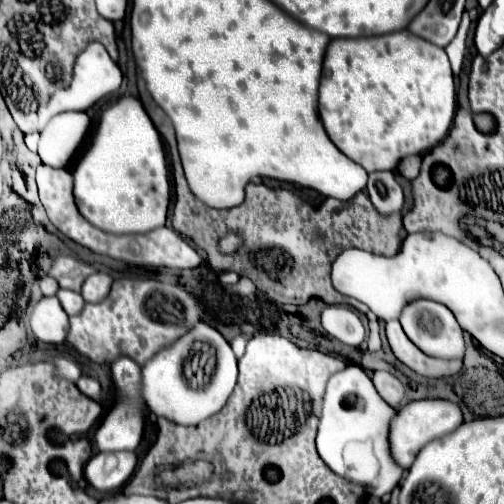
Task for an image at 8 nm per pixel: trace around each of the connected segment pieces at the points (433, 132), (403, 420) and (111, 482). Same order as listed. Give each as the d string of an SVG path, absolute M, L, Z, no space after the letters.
M407 29L379 37L331 39L319 85L319 117L335 147L365 171L395 171L403 157L431 151L449 133L455 109L453 73L441 47L407 33Z
M423 399L423 401L407 403L405 407L401 407L395 413L395 417L391 419L391 425L389 425L389 449L391 449L393 461L401 469L407 471L411 467L411 461L415 459L415 455L419 453L419 449L423 445L455 431L461 423L463 423L463 415L461 415L461 409L457 403L443 401L443 399Z
M97 453L85 465L85 479L99 493L111 493L123 487L137 465L135 453Z

